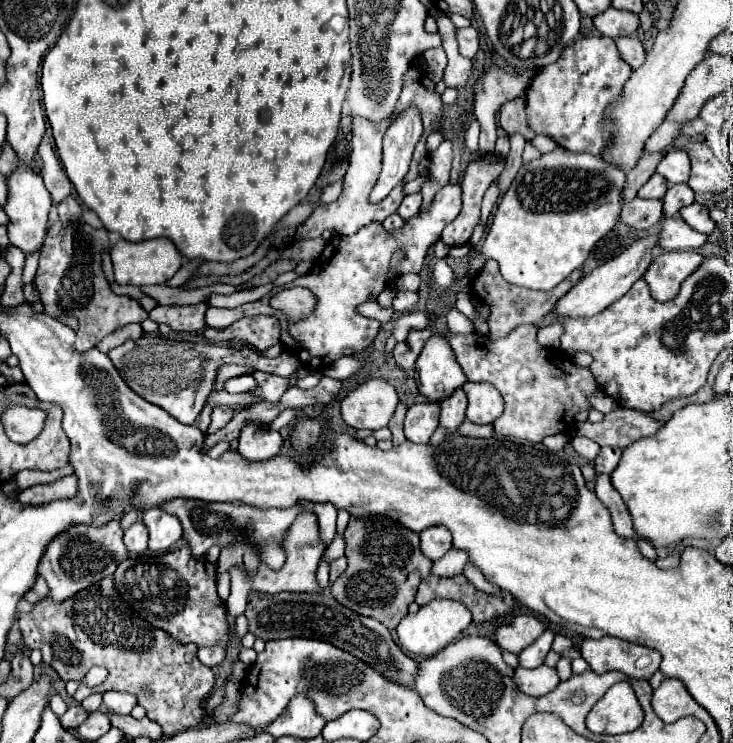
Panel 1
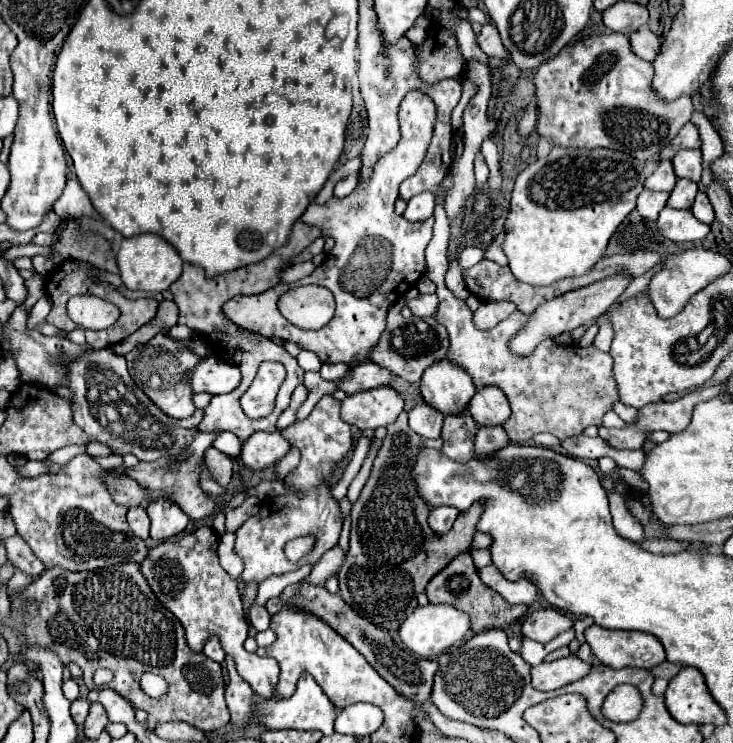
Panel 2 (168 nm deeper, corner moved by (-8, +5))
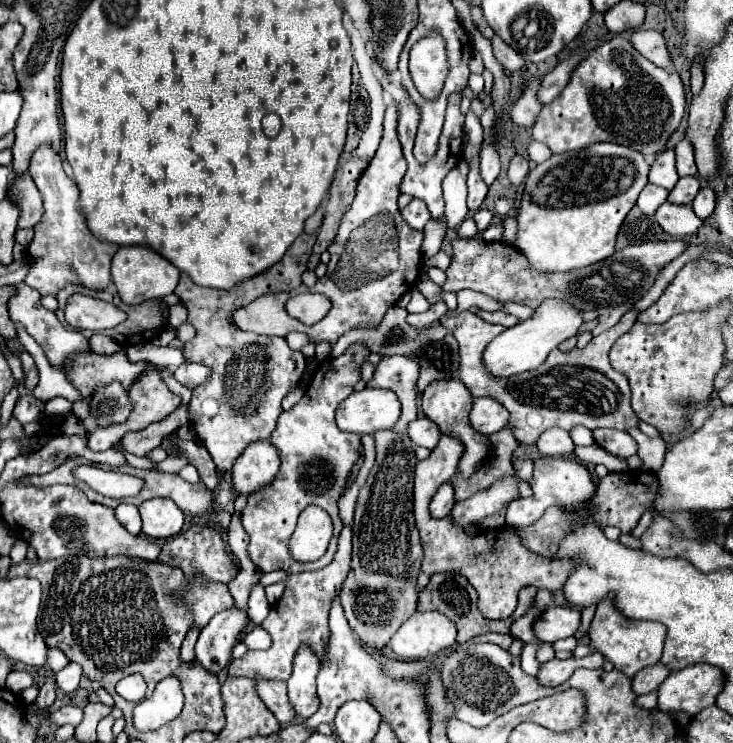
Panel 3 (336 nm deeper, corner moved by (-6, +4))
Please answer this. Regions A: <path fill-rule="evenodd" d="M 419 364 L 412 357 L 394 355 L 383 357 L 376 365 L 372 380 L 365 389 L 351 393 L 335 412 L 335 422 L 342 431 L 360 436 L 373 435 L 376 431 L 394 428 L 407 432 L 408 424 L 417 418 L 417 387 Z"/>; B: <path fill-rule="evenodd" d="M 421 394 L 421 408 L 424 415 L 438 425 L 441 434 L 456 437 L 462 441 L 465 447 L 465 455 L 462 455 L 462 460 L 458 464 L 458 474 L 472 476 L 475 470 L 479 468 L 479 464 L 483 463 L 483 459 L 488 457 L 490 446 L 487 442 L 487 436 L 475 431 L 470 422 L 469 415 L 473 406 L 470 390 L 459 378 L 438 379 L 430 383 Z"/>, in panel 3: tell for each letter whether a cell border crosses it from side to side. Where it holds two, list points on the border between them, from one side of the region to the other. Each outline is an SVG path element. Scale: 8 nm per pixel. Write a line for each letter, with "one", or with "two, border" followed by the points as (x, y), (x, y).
A: two, border (366, 386), (389, 388), (398, 399), (400, 413), (394, 427)
B: one

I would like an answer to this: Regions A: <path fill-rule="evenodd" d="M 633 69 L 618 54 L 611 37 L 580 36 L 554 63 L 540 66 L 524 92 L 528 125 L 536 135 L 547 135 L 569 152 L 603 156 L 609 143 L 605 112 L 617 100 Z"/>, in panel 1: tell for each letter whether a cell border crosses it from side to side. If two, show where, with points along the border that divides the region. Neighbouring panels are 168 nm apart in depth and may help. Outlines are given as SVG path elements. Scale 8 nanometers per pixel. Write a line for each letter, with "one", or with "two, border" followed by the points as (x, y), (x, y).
A: one

